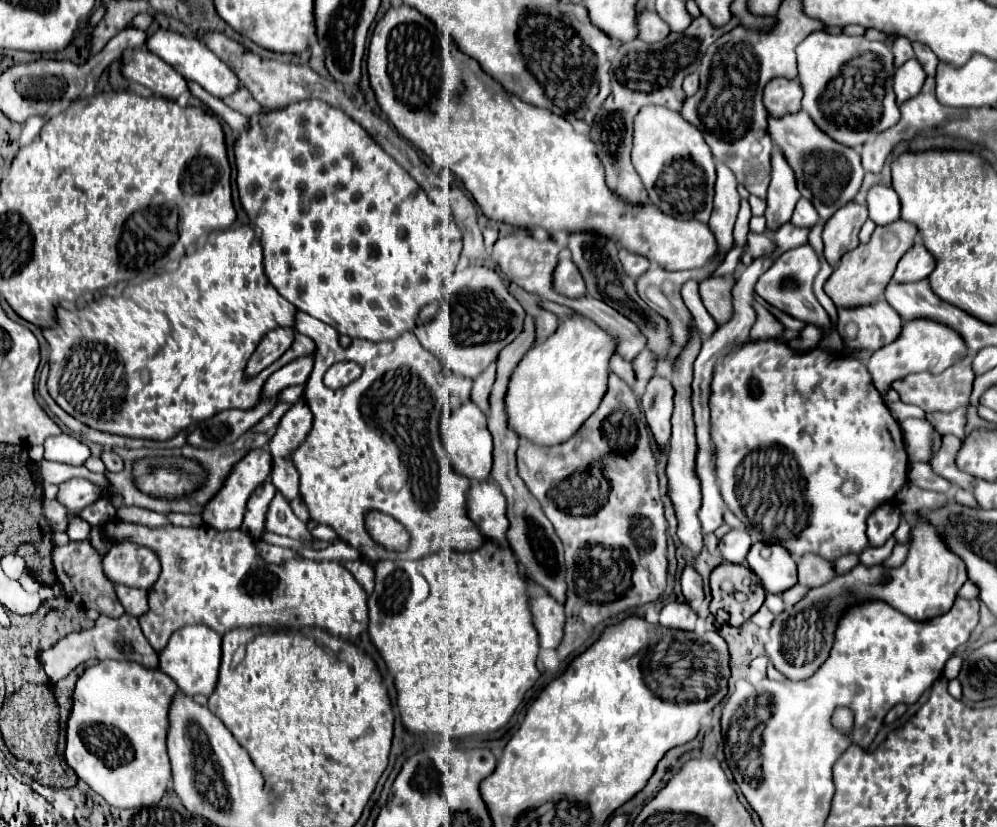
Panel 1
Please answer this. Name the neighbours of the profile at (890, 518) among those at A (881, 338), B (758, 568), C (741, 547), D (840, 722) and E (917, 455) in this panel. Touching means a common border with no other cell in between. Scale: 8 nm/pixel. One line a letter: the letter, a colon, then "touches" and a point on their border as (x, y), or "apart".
A: apart
B: apart
C: apart
D: apart
E: apart

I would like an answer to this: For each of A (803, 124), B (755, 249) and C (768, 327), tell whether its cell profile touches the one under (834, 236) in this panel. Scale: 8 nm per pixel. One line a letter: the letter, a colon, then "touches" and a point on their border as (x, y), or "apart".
A: touches (838, 209)
B: apart
C: apart

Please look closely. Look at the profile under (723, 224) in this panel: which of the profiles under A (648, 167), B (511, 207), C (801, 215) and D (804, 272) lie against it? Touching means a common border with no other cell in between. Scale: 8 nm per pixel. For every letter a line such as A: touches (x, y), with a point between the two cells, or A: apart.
A: touches (714, 191)
B: touches (714, 236)
C: apart
D: apart

